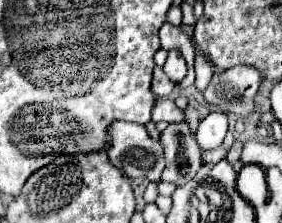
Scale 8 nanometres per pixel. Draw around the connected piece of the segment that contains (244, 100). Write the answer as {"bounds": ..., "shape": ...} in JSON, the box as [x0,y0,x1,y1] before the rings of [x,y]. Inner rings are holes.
{"bounds":[203,65,259,115],"shape":[[[237,65],[233,69],[227,69],[223,73],[215,73],[209,87],[203,91],[205,99],[211,105],[221,107],[225,113],[237,113],[237,115],[249,115],[253,109],[253,99],[259,89],[259,71],[253,69],[251,65]]]}

